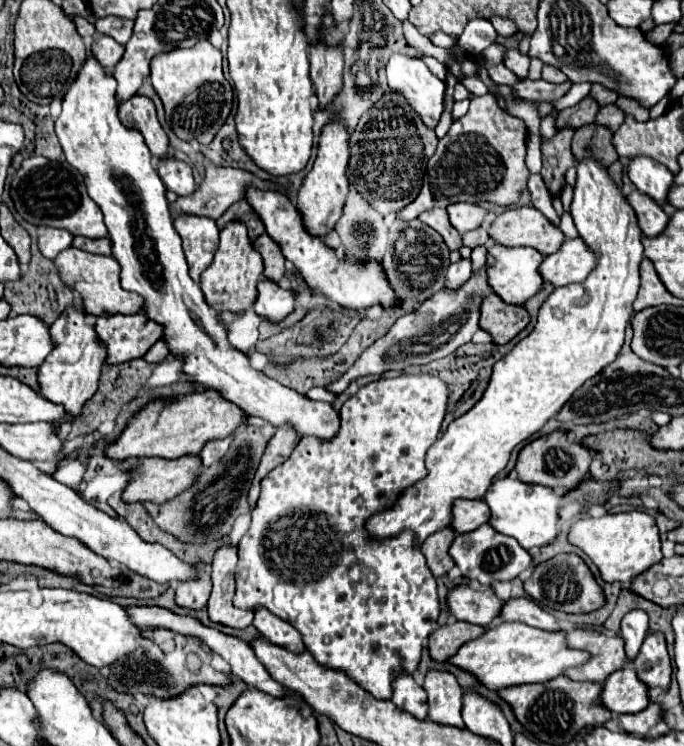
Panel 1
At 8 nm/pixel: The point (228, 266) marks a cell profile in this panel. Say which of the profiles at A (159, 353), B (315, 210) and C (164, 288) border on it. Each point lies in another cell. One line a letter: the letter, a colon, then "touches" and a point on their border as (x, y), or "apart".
A: apart
B: apart
C: touches (205, 299)

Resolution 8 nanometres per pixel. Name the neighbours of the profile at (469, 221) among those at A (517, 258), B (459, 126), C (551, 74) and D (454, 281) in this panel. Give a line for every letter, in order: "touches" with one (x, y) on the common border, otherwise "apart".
A: apart
B: touches (461, 202)
C: apart
D: apart

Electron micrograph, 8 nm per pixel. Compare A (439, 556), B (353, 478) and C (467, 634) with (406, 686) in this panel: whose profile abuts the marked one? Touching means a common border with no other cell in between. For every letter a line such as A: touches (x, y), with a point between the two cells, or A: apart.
A: apart
B: touches (395, 678)
C: apart

